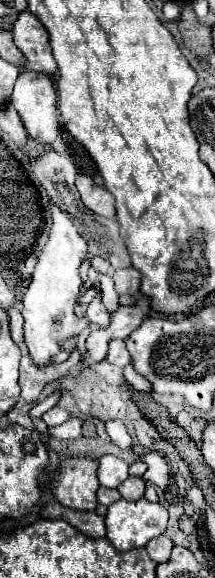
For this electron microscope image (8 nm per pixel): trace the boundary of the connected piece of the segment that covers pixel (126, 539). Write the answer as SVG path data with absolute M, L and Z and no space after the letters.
M145 498L137 502L117 500L107 508L105 516L107 540L119 552L145 546L151 538L157 538L165 532L167 510L161 504L153 504Z

